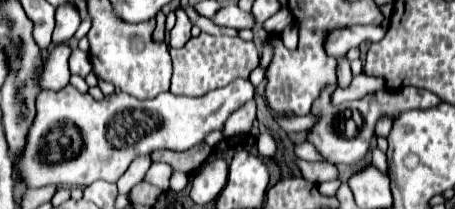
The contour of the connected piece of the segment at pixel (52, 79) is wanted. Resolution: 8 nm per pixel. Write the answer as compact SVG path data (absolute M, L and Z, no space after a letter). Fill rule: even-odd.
M66 42L56 44L48 52L42 52L42 70L36 76L40 90L58 92L60 88L64 88L68 84L68 80L70 80L70 68L68 68L70 52L72 52L72 48Z

